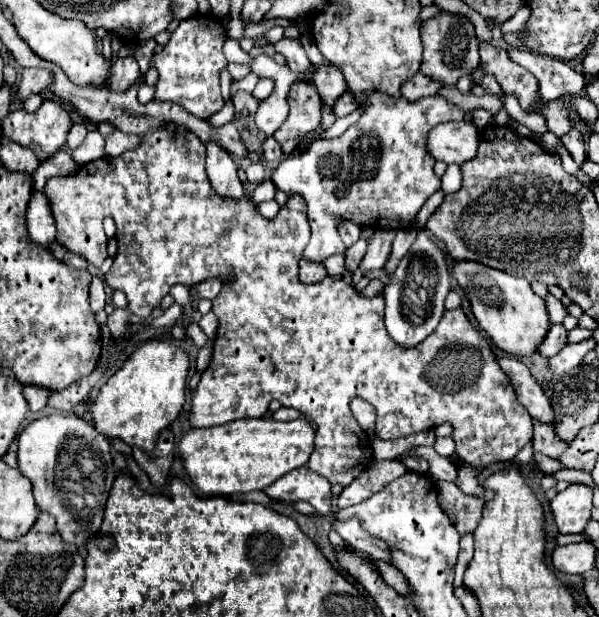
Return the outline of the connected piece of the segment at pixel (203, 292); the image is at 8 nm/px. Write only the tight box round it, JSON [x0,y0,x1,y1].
[197,278,223,300]

